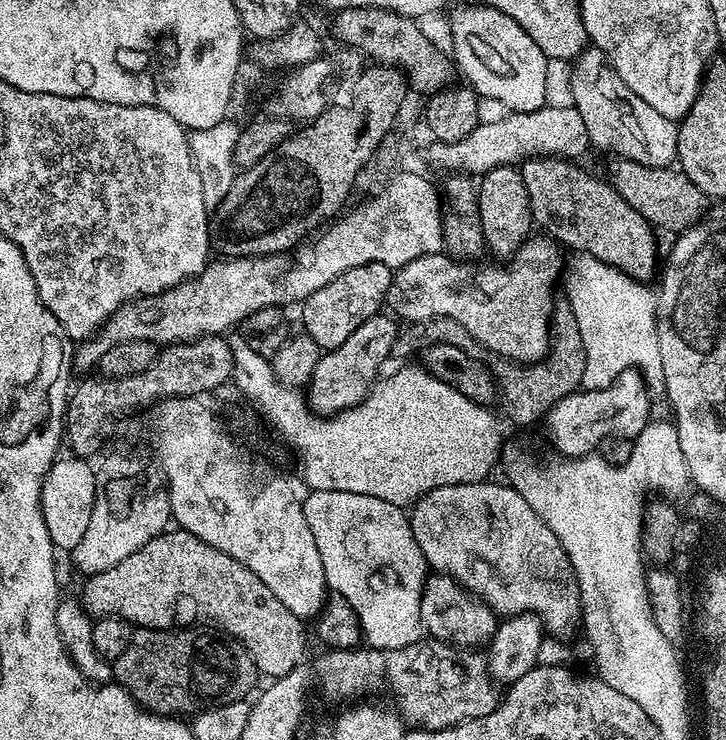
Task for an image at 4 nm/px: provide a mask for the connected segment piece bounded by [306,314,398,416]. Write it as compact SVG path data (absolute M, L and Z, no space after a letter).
M377 314L362 322L362 326L358 326L358 330L342 342L342 346L327 349L321 355L318 366L314 366L314 374L306 385L309 408L317 416L335 416L363 402L381 375L384 359L392 356L397 335L397 321L391 315Z

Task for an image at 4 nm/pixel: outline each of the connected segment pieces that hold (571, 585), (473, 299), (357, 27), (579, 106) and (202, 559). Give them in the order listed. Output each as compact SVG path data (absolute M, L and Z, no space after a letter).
M481 482L478 484L451 484L450 486L442 486L430 490L424 496L421 496L415 504L410 508L410 521L412 525L412 534L421 547L422 554L425 555L425 562L428 563L429 569L435 570L437 573L447 573L457 581L467 591L477 598L482 598L486 607L492 609L497 617L507 618L510 616L520 616L523 612L530 612L539 618L540 623L544 626L545 633L551 634L556 638L567 637L566 634L572 627L581 623L580 611L580 587L576 581L574 570L570 566L570 558L566 558L566 550L562 550L562 542L558 542L558 538L554 538L554 530L550 530L550 526L546 526L546 522L542 522L542 518L538 518L538 514L534 514L534 510L530 510L530 502L526 502L526 498L522 498L522 494L518 494L518 490L514 490L511 484L501 482L501 484L492 484L493 482Z
M536 234L525 240L515 256L507 261L505 268L488 264L472 276L472 264L461 262L447 254L435 252L422 258L414 258L404 268L395 269L392 285L388 291L386 308L397 321L423 322L433 320L435 316L444 316L461 324L481 349L493 352L493 357L515 362L520 366L537 363L548 355L550 347L550 321L552 312L552 287L556 279L561 279L561 245L544 234Z
M342 8L335 13L332 32L341 45L362 49L369 61L395 66L408 78L411 91L431 94L453 83L454 60L419 28L417 21L385 8Z
M585 47L571 68L570 104L578 110L578 114L582 114L586 134L595 147L597 144L602 151L612 152L608 154L615 154L621 160L638 162L651 168L666 168L676 160L677 121L658 114L654 106L646 106L646 102L642 102L642 98L638 98L638 94L634 94L626 82L622 82L622 78L597 48Z
M165 530L159 536L150 538L142 550L134 550L134 554L118 562L118 566L110 566L110 570L87 577L78 597L84 611L93 618L117 616L136 628L157 628L160 632L191 628L207 622L226 635L233 636L246 649L256 663L257 673L264 675L265 672L268 678L279 678L297 671L304 656L305 621L286 610L286 606L282 606L278 597L266 587L266 582L242 566L242 562L230 558L230 554L222 554L222 550L214 550L214 546L202 542L194 534L183 530L172 531Z

